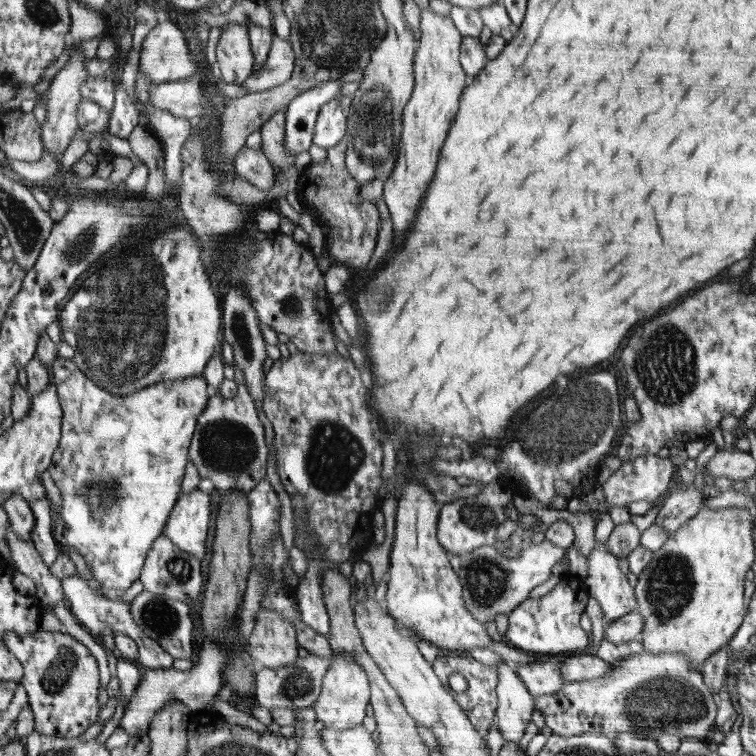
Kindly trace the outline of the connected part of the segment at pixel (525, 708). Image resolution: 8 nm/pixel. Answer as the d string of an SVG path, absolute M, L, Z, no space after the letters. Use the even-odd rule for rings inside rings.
M498 663L497 673L496 724L503 734L504 744L510 740L519 742L524 730L530 724L532 713L535 711L536 698L528 692L514 667L506 663Z

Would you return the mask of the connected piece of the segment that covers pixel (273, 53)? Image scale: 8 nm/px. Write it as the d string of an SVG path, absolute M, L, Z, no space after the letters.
M276 35L272 39L267 62L263 64L260 70L253 71L253 74L243 82L246 92L280 87L293 75L294 67L295 54L291 47L291 42L282 40Z

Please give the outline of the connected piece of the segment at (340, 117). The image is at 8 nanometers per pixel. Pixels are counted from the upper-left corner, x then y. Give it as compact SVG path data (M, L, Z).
M341 98L328 101L321 106L318 113L314 132L313 143L325 149L335 147L346 132L346 116L340 108Z

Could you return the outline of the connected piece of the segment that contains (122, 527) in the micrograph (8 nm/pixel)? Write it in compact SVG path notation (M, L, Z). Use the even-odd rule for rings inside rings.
M59 356L50 374L64 413L62 439L47 468L62 496L59 511L62 519L60 523L55 520L55 540L60 550L69 544L84 556L88 570L104 591L110 588L126 591L141 575L148 551L163 534L166 521L182 495L183 476L190 462L189 447L198 417L213 392L203 374L198 374L186 380L160 382L131 395L116 396L95 385L73 360Z

